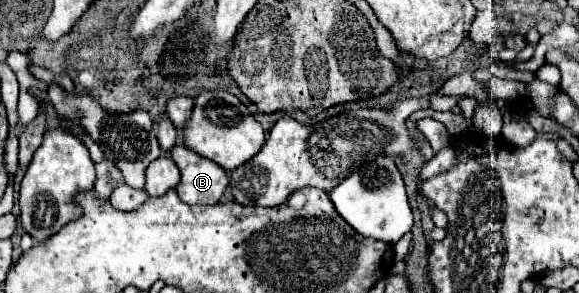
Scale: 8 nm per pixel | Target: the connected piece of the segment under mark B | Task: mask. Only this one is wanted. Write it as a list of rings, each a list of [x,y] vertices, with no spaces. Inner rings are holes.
[[[184,144],[172,148],[170,156],[182,174],[182,180],[176,186],[176,192],[182,202],[216,204],[220,200],[228,186],[228,176],[218,164],[198,156]]]

